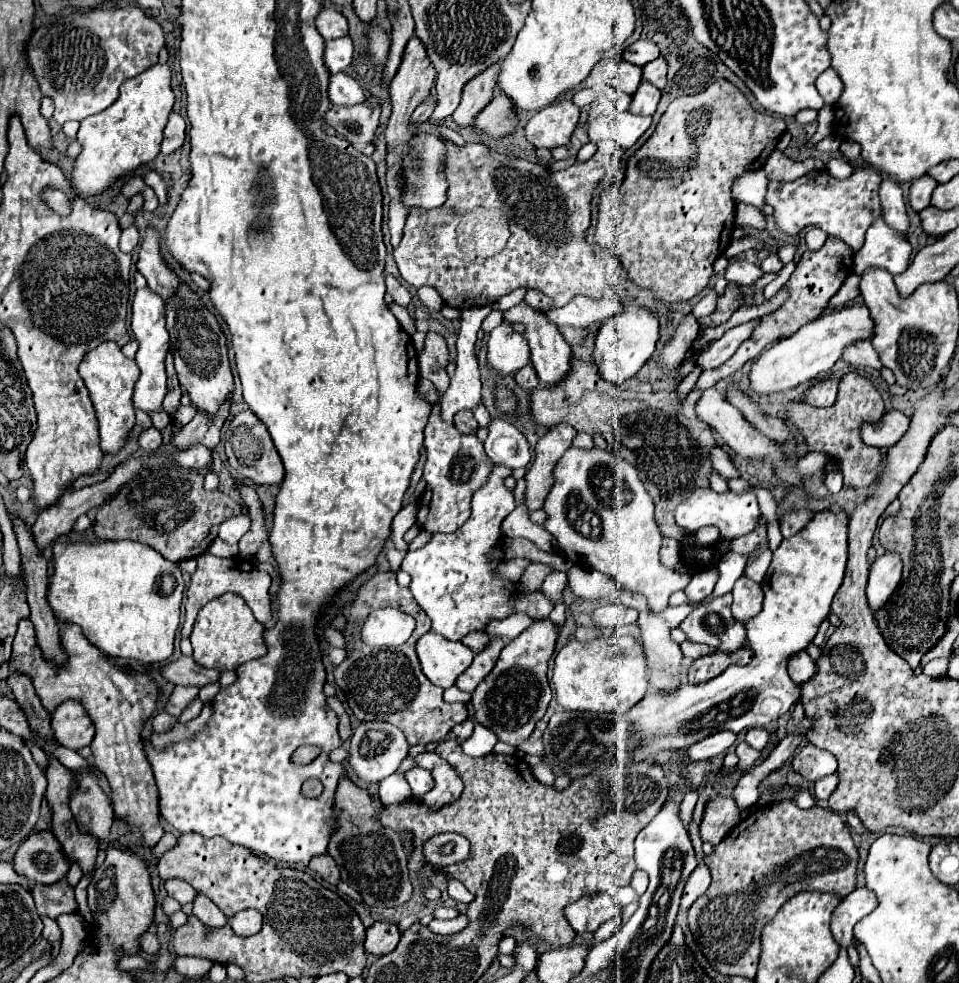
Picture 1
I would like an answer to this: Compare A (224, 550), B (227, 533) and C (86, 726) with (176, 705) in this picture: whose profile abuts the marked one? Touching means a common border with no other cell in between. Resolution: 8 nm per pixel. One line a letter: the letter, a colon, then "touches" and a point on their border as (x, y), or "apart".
A: apart
B: apart
C: apart

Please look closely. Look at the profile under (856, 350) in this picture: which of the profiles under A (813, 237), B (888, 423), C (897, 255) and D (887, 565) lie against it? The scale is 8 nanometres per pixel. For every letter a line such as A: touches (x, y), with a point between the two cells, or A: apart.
A: apart
B: apart
C: apart
D: apart

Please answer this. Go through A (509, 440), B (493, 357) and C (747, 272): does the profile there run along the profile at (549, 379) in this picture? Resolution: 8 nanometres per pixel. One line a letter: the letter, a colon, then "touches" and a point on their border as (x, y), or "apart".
A: apart
B: touches (528, 346)
C: apart

